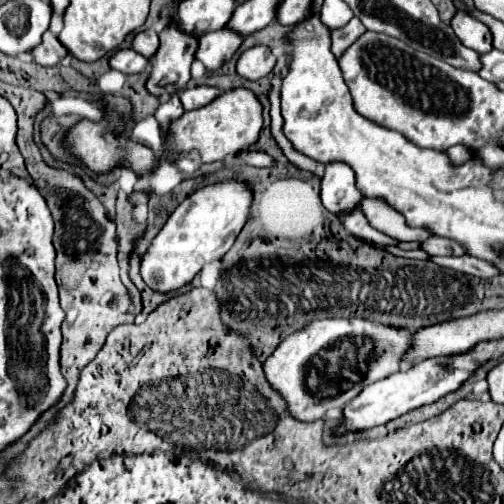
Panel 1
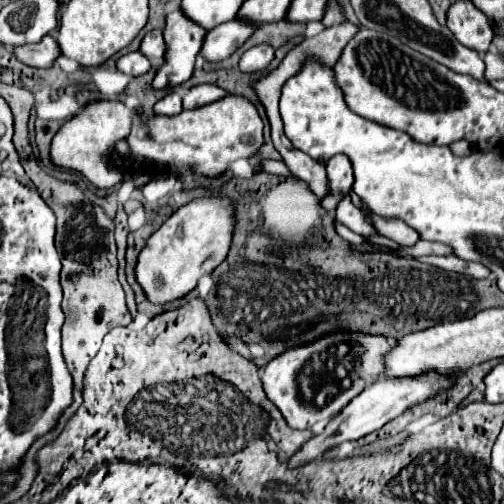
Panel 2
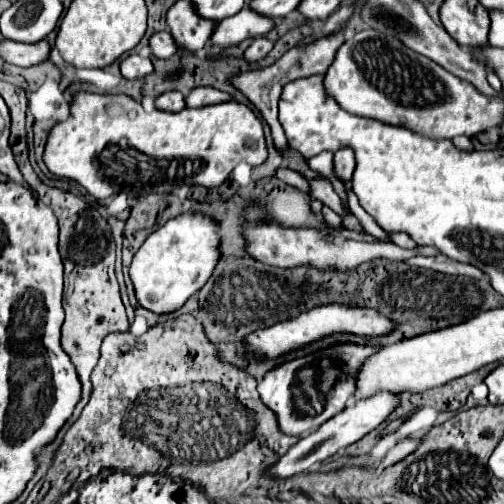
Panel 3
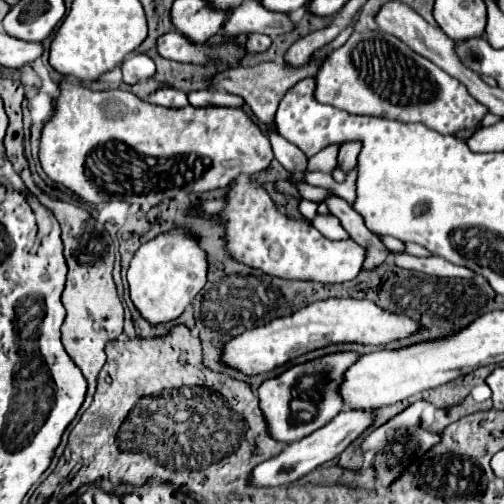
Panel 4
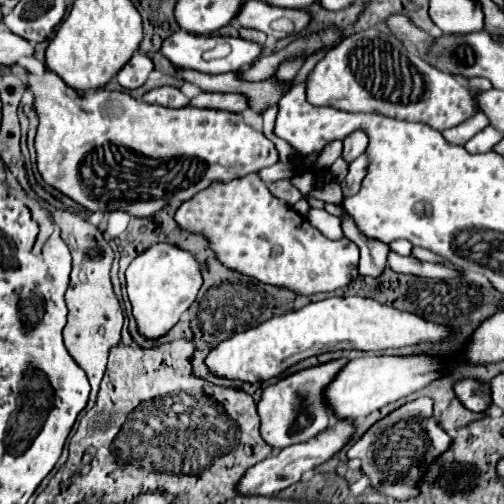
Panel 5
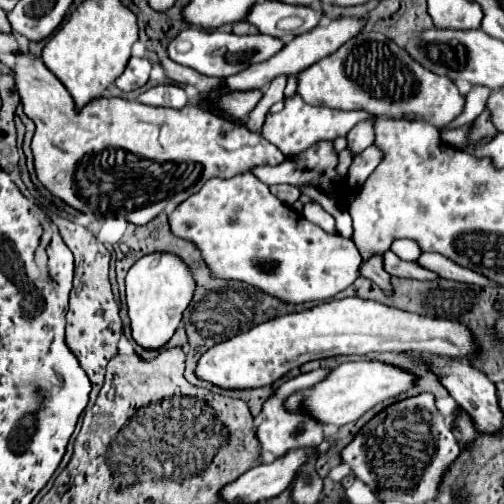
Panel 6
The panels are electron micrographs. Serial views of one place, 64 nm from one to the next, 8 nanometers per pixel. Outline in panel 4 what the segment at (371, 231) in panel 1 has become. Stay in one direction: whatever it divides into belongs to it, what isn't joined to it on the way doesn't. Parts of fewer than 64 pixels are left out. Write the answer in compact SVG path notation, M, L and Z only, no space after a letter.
M329 145L318 154L308 159L307 169L309 171L324 170L332 172L337 165L337 156L339 152L339 145Z

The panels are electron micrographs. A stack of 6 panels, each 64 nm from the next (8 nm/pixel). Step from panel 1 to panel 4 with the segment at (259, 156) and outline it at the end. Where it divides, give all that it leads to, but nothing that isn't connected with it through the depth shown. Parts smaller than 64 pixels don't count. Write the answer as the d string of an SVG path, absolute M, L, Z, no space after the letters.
M296 184L296 188L298 188L298 192L300 192L300 196L302 198L308 198L308 200L312 200L312 202L324 202L324 198L326 196L332 196L334 192L332 190L328 190L328 188L316 188L316 186L310 186L310 184Z

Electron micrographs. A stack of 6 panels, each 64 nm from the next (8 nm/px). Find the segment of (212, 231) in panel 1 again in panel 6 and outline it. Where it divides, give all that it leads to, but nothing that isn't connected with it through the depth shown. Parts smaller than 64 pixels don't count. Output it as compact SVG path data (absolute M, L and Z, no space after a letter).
M148 254L140 258L126 274L126 306L132 328L132 338L144 350L162 348L176 332L182 312L188 308L194 294L190 268L174 254Z

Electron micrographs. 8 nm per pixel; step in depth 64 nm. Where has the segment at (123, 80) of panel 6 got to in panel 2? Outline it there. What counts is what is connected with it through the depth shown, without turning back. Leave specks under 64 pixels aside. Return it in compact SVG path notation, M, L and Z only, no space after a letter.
M130 52L130 54L124 54L120 60L118 60L118 70L128 74L128 76L142 76L150 70L150 62L148 58L142 54L142 52Z

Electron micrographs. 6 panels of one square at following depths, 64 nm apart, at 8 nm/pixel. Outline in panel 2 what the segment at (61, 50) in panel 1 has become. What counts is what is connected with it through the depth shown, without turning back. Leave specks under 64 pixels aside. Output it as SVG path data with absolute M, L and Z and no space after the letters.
M44 36L38 44L28 44L28 46L24 44L24 46L12 48L12 54L16 56L16 60L32 68L48 68L56 60L60 50L52 36Z

